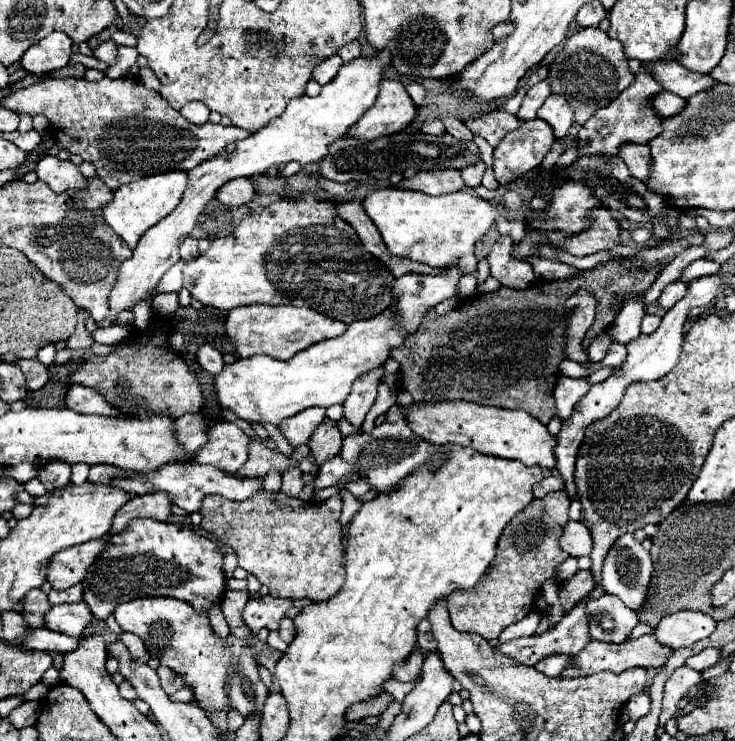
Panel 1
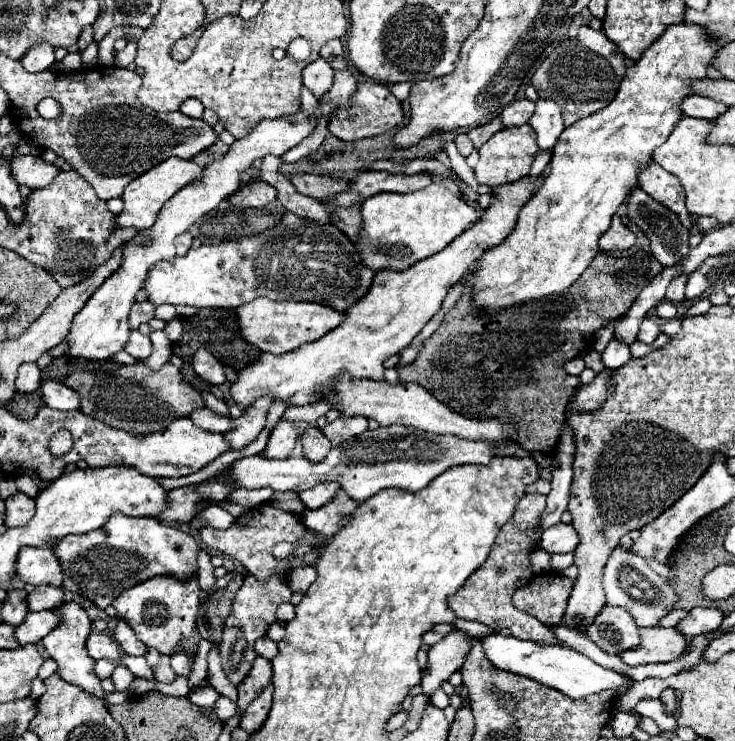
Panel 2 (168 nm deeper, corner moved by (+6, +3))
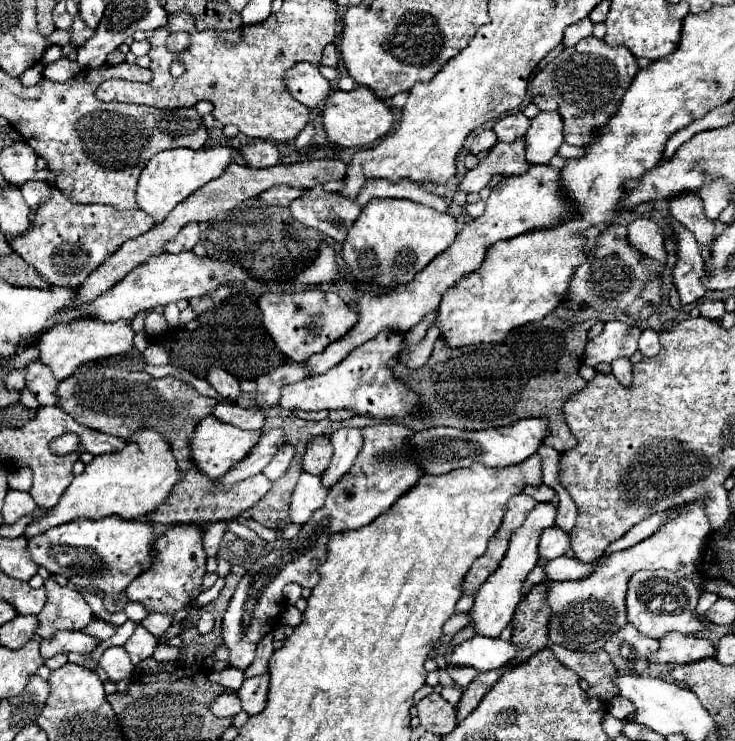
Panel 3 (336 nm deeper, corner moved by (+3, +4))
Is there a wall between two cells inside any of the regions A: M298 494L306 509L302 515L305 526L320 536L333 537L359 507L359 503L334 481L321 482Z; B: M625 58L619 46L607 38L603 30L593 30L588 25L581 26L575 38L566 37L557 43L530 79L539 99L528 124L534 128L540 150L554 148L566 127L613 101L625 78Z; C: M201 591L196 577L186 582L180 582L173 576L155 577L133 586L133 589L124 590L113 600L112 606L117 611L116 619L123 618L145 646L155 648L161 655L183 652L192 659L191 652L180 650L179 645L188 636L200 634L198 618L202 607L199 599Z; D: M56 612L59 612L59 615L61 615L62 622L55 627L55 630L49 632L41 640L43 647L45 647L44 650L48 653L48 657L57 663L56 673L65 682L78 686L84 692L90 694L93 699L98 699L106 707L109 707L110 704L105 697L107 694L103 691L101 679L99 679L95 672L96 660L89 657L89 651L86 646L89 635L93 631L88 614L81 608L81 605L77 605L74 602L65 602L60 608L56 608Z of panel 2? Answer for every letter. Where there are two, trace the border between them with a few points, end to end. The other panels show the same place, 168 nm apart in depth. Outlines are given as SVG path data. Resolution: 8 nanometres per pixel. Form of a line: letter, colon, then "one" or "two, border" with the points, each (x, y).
A: two, border (339, 488), (327, 503), (314, 509), (306, 509)
B: two, border (539, 98), (543, 97), (556, 103), (560, 108), (565, 127)
C: one
D: one

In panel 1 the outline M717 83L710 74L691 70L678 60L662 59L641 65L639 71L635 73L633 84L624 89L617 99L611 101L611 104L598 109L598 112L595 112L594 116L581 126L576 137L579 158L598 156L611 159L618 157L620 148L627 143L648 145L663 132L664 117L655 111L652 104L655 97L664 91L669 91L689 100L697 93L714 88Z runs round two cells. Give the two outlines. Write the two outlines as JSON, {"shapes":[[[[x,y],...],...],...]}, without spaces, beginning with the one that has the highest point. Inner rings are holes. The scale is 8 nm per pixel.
{"shapes":[[[[657,60],[648,63],[648,69],[658,78],[665,91],[679,94],[688,100],[697,93],[707,92],[718,83],[710,74],[691,70],[678,60]]],[[[648,64],[641,65],[639,71],[635,73],[635,81],[633,84],[630,85],[630,87],[627,87],[627,89],[624,89],[617,99],[611,101],[611,104],[598,109],[598,112],[595,112],[594,116],[591,116],[590,119],[581,126],[576,137],[579,158],[583,156],[598,156],[611,159],[619,156],[619,151],[620,148],[622,148],[622,145],[627,143],[648,145],[652,140],[655,140],[655,137],[663,132],[662,123],[664,117],[655,111],[652,102],[655,97],[658,97],[660,93],[663,93],[664,91],[665,88],[659,83],[658,78],[656,78],[648,69]]]]}

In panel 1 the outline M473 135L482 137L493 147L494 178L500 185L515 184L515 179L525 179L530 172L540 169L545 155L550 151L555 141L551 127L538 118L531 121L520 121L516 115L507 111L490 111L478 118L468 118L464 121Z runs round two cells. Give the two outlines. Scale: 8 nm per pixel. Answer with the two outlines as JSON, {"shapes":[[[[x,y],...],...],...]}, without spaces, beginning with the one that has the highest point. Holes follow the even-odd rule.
{"shapes":[[[[490,111],[478,118],[468,118],[464,121],[473,135],[482,137],[491,147],[499,145],[505,135],[511,133],[521,125],[516,115],[507,111]]],[[[538,118],[531,121],[522,121],[521,125],[511,133],[505,135],[499,145],[493,149],[494,178],[500,185],[515,184],[515,179],[525,179],[530,172],[540,169],[545,155],[550,151],[555,141],[551,127]]]]}

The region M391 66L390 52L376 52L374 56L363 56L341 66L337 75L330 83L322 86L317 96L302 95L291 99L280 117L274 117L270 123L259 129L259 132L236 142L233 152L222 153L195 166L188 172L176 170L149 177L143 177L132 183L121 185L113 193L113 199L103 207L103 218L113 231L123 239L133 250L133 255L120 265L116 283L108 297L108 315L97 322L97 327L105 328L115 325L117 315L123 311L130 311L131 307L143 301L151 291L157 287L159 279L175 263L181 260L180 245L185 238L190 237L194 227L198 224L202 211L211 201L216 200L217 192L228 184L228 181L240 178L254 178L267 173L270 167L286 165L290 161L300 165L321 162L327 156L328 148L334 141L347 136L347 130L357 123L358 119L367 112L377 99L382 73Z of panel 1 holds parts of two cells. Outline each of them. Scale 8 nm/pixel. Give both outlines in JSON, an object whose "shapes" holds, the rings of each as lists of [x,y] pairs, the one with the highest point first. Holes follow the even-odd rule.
{"shapes":[[[[386,51],[353,59],[341,66],[330,83],[322,86],[319,95],[306,94],[291,99],[280,117],[274,117],[259,132],[237,141],[233,152],[207,159],[188,171],[188,183],[177,207],[154,228],[147,229],[135,246],[133,255],[120,265],[116,283],[108,297],[108,315],[96,323],[97,327],[115,325],[119,313],[130,311],[133,305],[143,301],[157,287],[164,273],[181,260],[180,245],[190,237],[202,211],[216,200],[217,192],[228,181],[254,178],[267,173],[270,167],[281,168],[290,161],[301,163],[302,166],[321,162],[333,142],[346,137],[347,130],[375,104],[382,73],[389,66],[390,52]]],[[[176,170],[143,177],[143,179],[121,185],[114,191],[111,202],[103,207],[103,218],[124,243],[134,249],[147,229],[154,228],[155,224],[173,212],[185,192],[187,183],[188,172]]]]}

